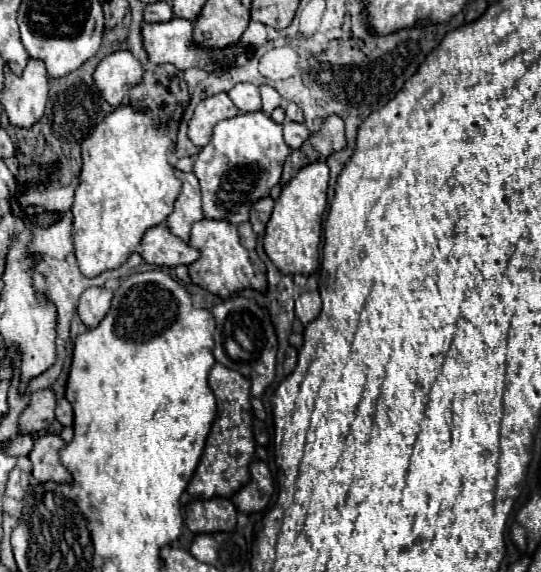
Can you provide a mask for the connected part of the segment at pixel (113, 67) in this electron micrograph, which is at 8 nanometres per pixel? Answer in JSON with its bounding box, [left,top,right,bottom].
[94,50,144,108]

